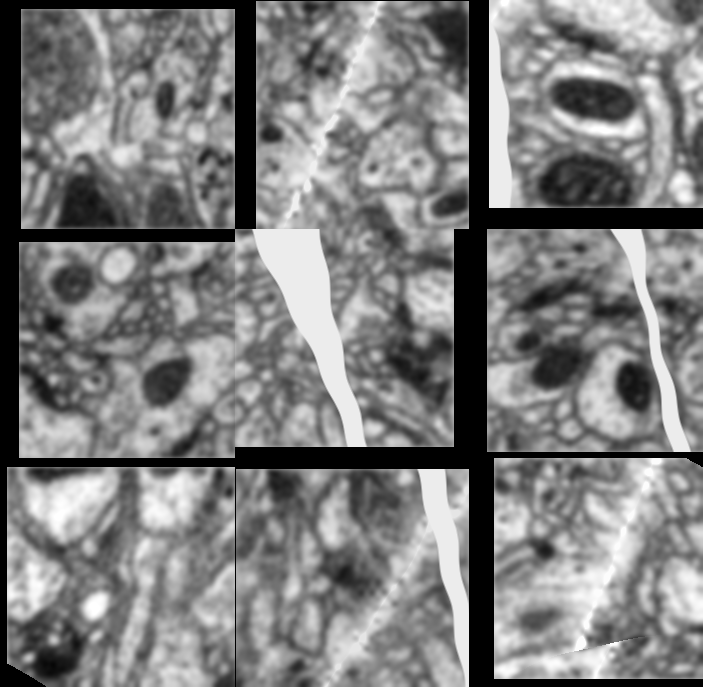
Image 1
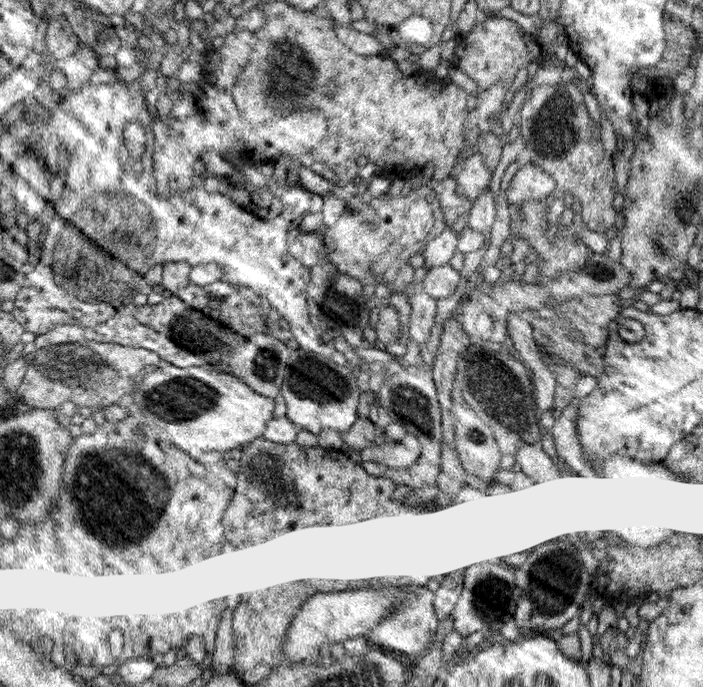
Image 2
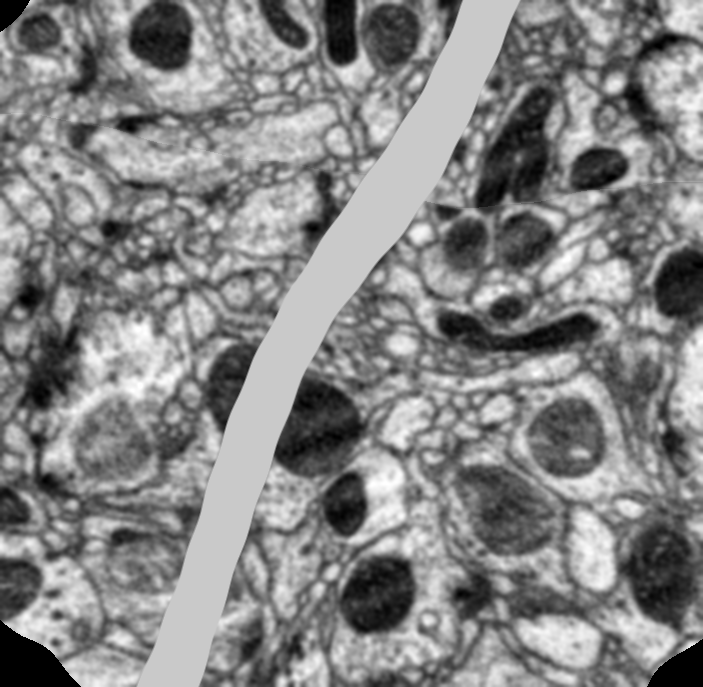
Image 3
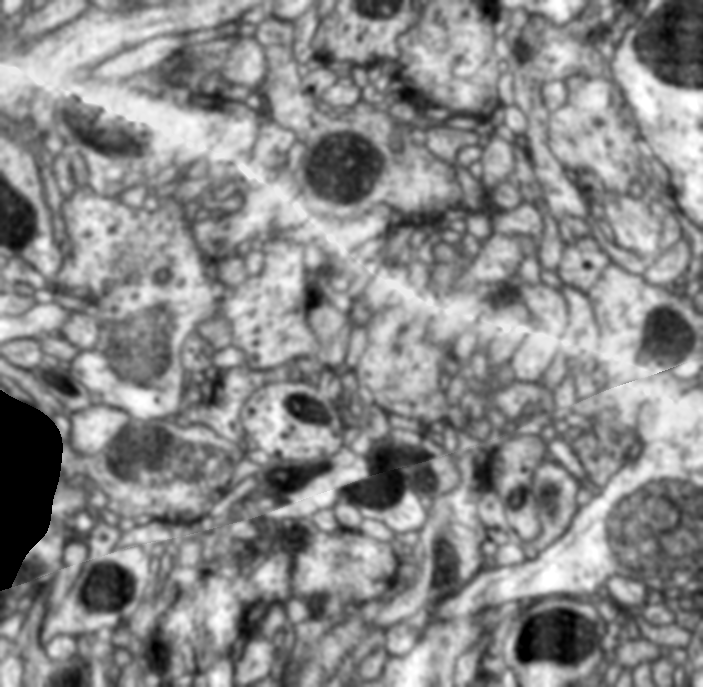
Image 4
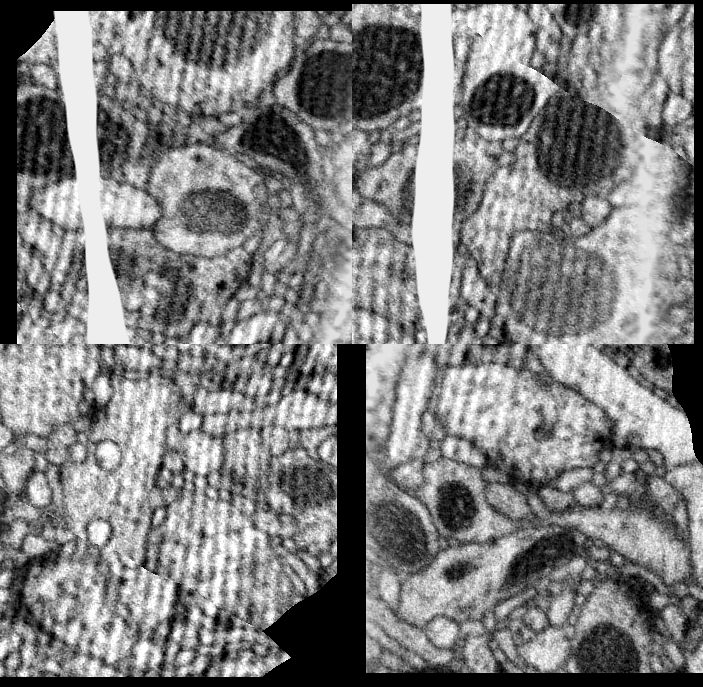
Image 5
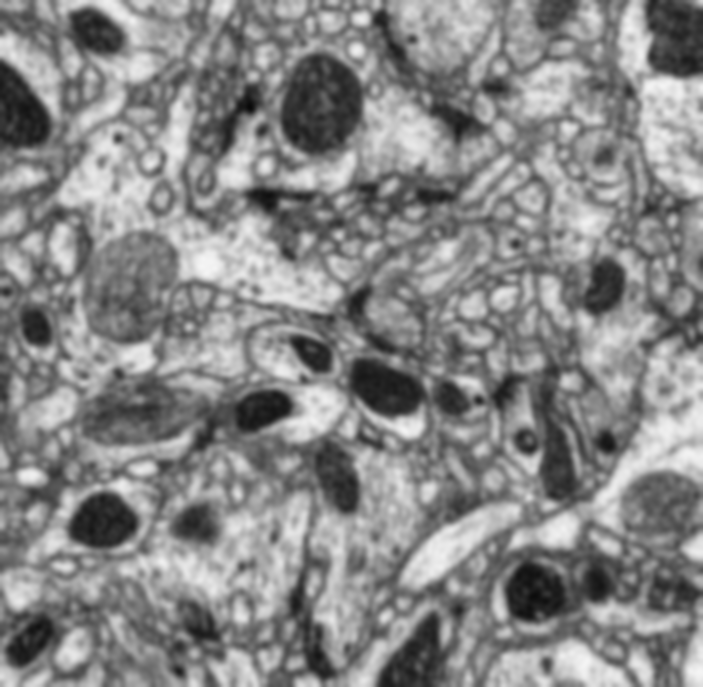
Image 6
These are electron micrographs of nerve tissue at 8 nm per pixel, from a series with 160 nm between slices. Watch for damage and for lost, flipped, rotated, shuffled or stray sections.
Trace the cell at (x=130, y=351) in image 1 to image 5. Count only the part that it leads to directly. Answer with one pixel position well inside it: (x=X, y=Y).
(x=609, y=653)

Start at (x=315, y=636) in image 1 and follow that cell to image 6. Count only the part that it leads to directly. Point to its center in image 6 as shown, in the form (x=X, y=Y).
(x=268, y=659)

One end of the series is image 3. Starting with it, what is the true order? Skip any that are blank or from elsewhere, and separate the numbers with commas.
3, 5, 2, 6, 4, 1

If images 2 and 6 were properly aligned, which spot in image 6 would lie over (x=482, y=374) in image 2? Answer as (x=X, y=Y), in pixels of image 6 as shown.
(x=540, y=391)

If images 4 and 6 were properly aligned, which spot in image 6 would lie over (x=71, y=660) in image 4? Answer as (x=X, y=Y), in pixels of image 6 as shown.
(x=78, y=577)

